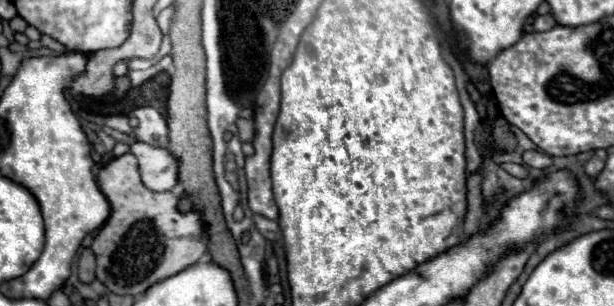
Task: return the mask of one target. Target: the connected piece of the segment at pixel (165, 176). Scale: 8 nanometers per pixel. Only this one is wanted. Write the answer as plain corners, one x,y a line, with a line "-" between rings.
135,142
131,146
131,154
139,162
139,172
147,188
155,192
167,192
177,186
179,160
169,148
155,148
145,142

